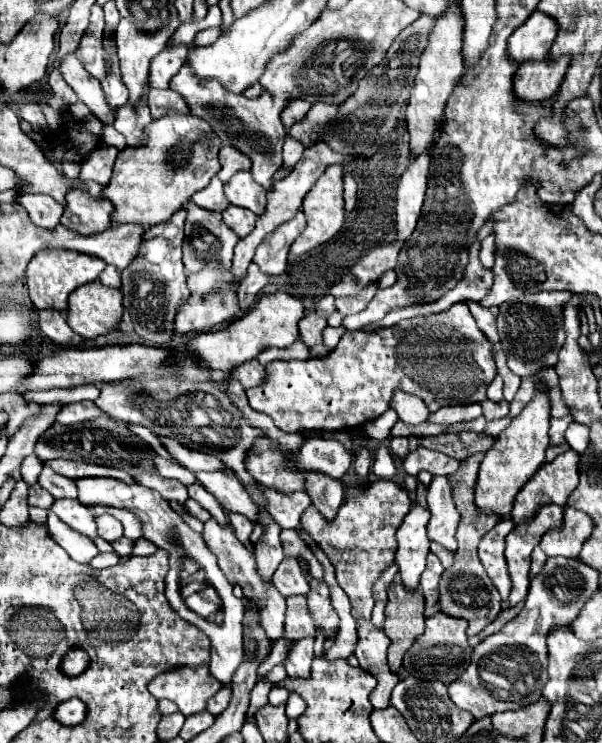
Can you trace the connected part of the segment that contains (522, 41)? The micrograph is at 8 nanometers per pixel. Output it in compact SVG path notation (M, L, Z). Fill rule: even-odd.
M534 11L524 25L520 25L508 39L508 53L514 61L524 63L530 59L544 59L558 35L554 17Z

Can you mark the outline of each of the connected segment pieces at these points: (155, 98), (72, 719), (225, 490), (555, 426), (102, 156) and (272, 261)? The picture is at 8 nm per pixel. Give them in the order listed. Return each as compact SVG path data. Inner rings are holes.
M150 89L148 91L148 107L154 119L164 117L170 109L178 113L188 113L186 101L180 97L180 93L174 93L172 89Z
M80 699L62 701L54 709L54 719L62 725L78 725L84 721L84 717L86 717L86 705Z
M222 471L196 473L196 477L220 501L220 505L228 513L240 513L240 515L248 517L252 523L258 521L260 507L258 507L258 503L254 503L250 493L246 493L244 485L238 479L228 477Z
M568 417L562 419L550 419L550 445L562 445L564 439L564 431L568 427Z
M100 141L98 149L94 149L94 153L86 157L86 161L82 161L80 181L98 181L100 185L108 185L116 157L118 149Z
M298 211L296 217L288 223L282 223L276 231L272 231L256 249L254 263L266 275L280 275L288 263L288 249L292 241L304 231L306 219L303 211Z

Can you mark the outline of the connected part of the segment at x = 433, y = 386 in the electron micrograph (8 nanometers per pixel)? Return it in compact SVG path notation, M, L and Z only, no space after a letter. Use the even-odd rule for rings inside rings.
M456 303L448 311L436 315L406 319L394 327L380 329L374 333L346 331L338 347L326 357L310 357L304 361L272 361L270 365L266 365L266 371L268 381L256 389L248 389L246 395L254 411L270 415L278 429L286 433L300 433L304 429L350 431L364 425L366 421L380 417L388 407L392 407L404 423L418 425L428 419L428 409L438 411L444 401L452 405L484 401L486 389L496 377L496 365L492 359L490 343L484 333L478 331L476 321L470 315L466 303Z

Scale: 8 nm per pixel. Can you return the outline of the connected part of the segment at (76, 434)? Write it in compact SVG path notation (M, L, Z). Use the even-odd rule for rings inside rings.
M102 415L94 421L88 423L78 423L78 425L58 425L50 427L40 441L36 443L36 457L50 461L50 459L78 459L84 463L94 463L94 465L106 465L106 467L118 467L126 469L128 473L136 475L140 469L146 473L154 473L154 461L150 461L150 445L136 437L126 421L112 419L110 415Z

